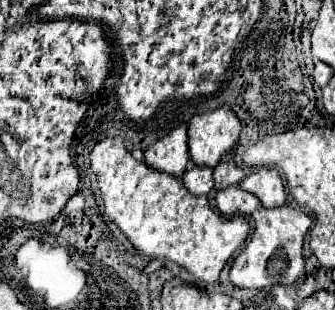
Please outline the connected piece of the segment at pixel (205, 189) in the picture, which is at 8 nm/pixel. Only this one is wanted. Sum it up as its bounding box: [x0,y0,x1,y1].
[183,165,213,195]

